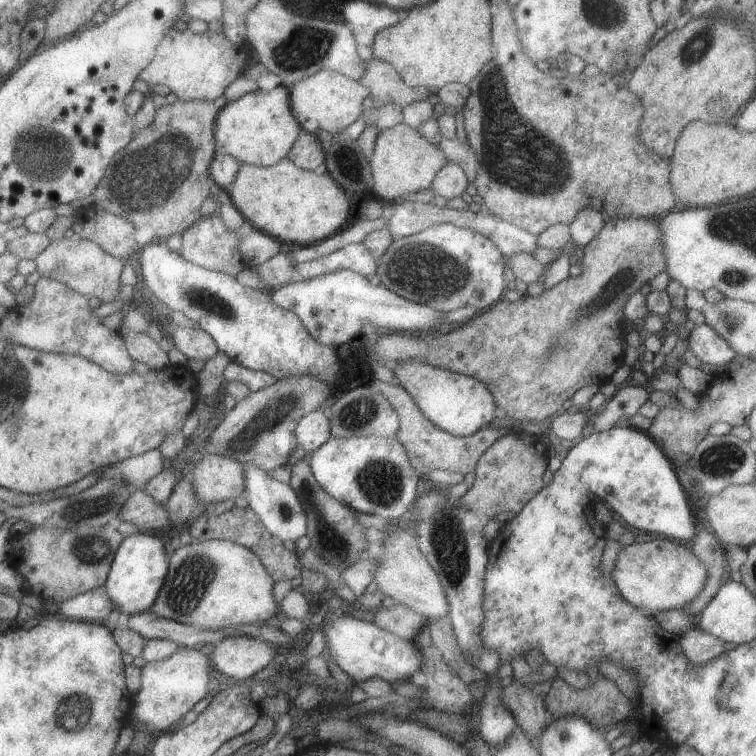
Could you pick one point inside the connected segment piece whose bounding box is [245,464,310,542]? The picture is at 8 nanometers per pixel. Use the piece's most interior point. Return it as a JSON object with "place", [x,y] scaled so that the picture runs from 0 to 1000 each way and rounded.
{"place":[370,668]}

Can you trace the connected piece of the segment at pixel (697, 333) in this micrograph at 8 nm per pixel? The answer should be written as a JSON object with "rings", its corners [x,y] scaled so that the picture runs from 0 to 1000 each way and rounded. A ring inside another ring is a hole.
{"rings":[[[940,429],[921,430],[911,442],[913,463],[929,478],[943,485],[956,485],[976,474],[976,468]]]}

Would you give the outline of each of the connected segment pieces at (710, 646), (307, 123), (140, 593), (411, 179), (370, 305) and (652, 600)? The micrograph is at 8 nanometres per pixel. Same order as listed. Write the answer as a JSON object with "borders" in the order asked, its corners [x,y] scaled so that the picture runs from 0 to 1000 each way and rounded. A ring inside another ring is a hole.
{"borders":[[[[923,828],[914,829],[901,841],[901,856],[915,878],[931,878],[952,868],[960,851]]],[[[442,91],[423,94],[396,108],[386,120],[388,142],[393,153],[399,159],[399,169],[406,175],[417,176],[425,168],[442,177],[459,175],[481,153],[483,136],[492,131],[493,124],[493,119],[485,112]]],[[[185,701],[161,718],[140,776],[161,810],[172,815],[181,813],[198,808],[205,802],[220,775],[225,755],[226,738],[222,738],[217,712]]],[[[532,163],[503,176],[497,204],[491,212],[496,228],[493,257],[519,271],[533,265],[533,259],[567,250],[579,235],[581,228],[595,214],[593,206],[558,180],[552,169]]],[[[466,356],[448,357],[447,360],[409,372],[397,370],[392,374],[381,374],[370,382],[361,385],[361,393],[372,406],[392,413],[406,429],[413,444],[417,444],[430,456],[444,460],[452,458],[452,455],[458,455],[458,452],[464,452],[467,448],[480,447],[480,434],[487,427],[509,435],[512,439],[561,439],[594,435],[602,431],[601,429],[593,433],[593,427],[587,426],[586,421],[590,414],[575,409],[573,405],[557,403],[534,394],[503,373],[499,378],[495,378],[485,365]]],[[[868,712],[857,720],[828,722],[810,757],[820,786],[841,804],[866,813],[906,804],[930,780],[937,767],[934,747],[902,716]]]]}

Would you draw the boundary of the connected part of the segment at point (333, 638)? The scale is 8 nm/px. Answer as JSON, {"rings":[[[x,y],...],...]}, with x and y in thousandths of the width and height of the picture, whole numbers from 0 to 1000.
{"rings":[[[466,813],[437,816],[427,831],[438,868],[464,893],[471,906],[491,897],[509,897],[513,902],[545,899],[560,882],[561,865],[550,847],[541,848],[508,833],[497,823],[485,823]]]}

